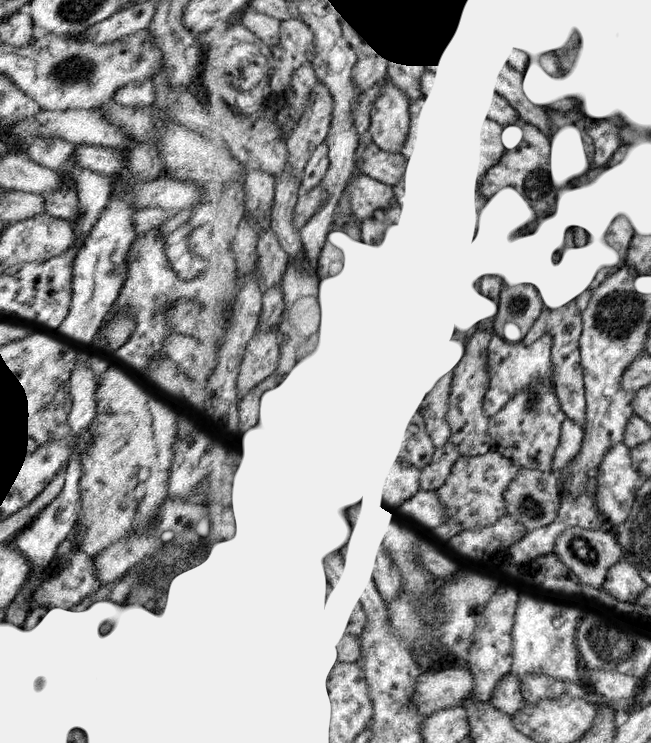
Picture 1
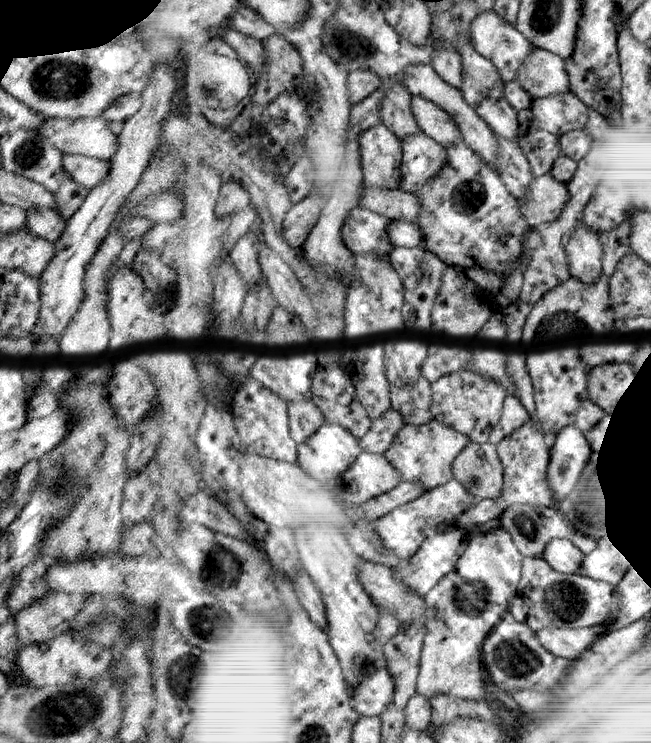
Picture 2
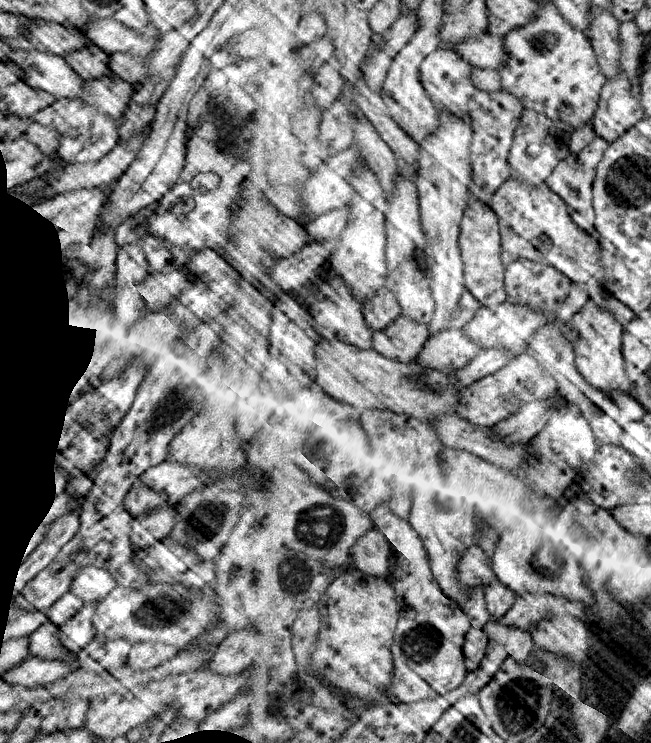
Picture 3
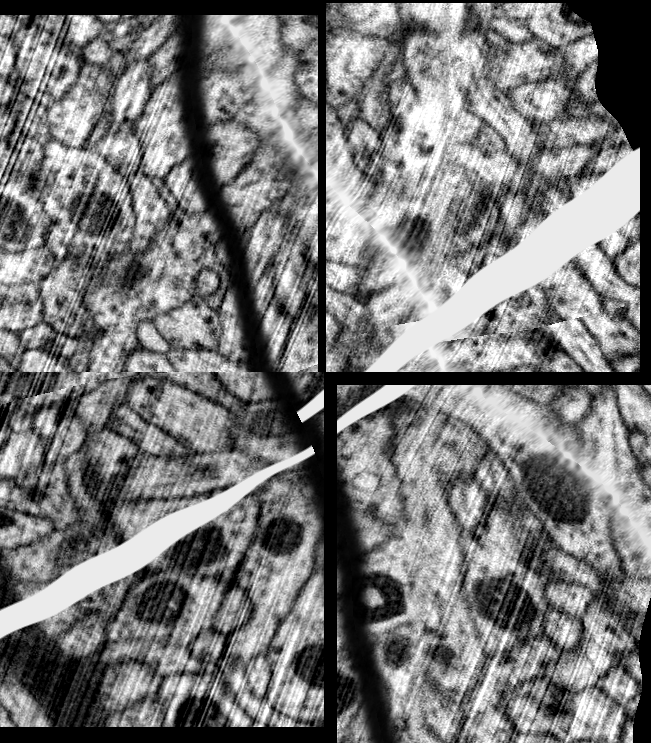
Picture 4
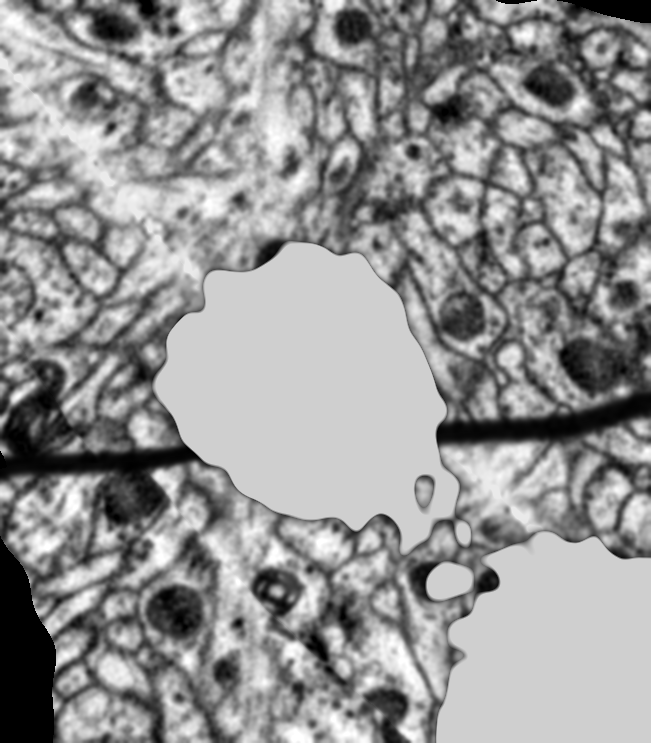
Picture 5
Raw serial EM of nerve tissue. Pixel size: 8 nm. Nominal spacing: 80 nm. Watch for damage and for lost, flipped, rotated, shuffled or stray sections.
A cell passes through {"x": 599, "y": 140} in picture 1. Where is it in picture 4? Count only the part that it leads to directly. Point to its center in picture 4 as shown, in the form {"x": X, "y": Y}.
{"x": 118, "y": 35}

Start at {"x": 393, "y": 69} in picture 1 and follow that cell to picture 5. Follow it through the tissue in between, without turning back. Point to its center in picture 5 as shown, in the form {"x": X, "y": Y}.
{"x": 478, "y": 90}

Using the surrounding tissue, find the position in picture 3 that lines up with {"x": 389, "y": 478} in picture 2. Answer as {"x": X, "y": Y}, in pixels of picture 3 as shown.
{"x": 460, "y": 355}

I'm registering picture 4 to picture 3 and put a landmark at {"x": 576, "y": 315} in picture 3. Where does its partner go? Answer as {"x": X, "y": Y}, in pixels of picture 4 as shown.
{"x": 138, "y": 354}

